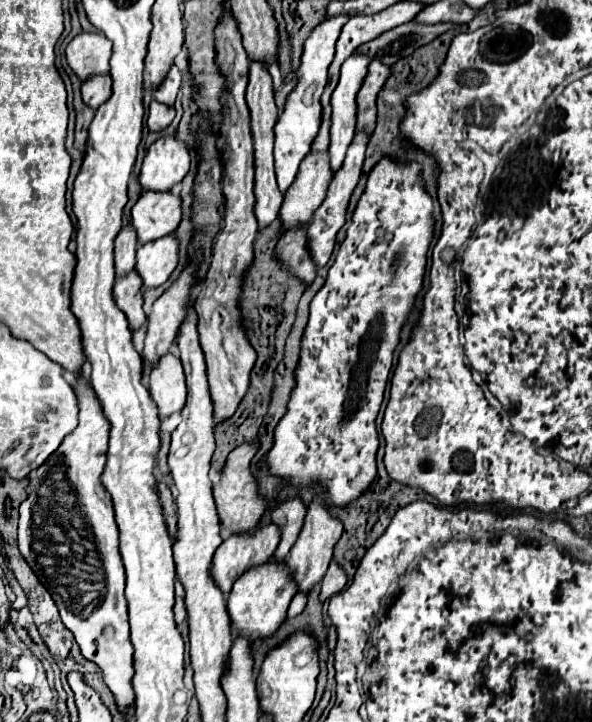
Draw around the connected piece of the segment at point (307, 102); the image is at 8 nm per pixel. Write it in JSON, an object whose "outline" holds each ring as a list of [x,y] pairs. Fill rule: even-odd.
{"outline":[[[341,14],[341,16],[331,16],[329,20],[325,18],[321,24],[317,24],[313,28],[313,32],[309,34],[307,42],[305,42],[305,52],[301,58],[301,66],[299,66],[299,82],[297,88],[291,92],[291,96],[287,98],[287,106],[283,110],[283,114],[279,116],[277,124],[275,124],[275,174],[277,174],[277,184],[279,190],[285,194],[285,190],[293,184],[299,164],[303,160],[303,156],[311,150],[311,144],[319,132],[321,126],[321,94],[325,90],[327,84],[327,70],[329,64],[333,62],[335,56],[335,42],[339,38],[341,28],[345,26],[345,22],[349,20],[349,16]]]}

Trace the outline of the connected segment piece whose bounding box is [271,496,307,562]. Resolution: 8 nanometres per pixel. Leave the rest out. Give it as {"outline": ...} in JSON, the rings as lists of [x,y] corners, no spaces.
{"outline":[[[289,496],[285,498],[281,504],[277,504],[271,512],[273,522],[277,522],[281,526],[281,542],[273,554],[273,560],[285,560],[285,556],[291,550],[291,544],[297,540],[303,518],[305,518],[307,506],[303,504],[303,500],[299,496]]]}

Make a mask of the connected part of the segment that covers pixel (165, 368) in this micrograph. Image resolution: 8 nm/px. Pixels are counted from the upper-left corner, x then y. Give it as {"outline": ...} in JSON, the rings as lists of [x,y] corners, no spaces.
{"outline":[[[165,354],[151,370],[149,392],[159,408],[159,416],[165,418],[185,406],[187,386],[181,360],[173,354]]]}

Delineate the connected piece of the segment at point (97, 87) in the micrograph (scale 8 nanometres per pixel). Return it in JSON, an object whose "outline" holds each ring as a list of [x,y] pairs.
{"outline":[[[93,74],[81,86],[83,102],[91,108],[99,108],[111,92],[111,76],[109,74]]]}

